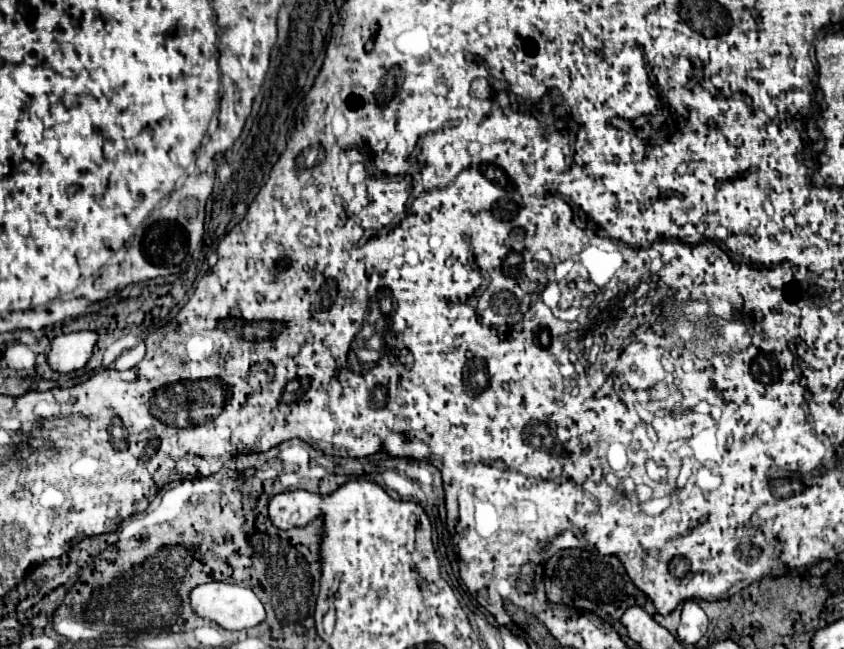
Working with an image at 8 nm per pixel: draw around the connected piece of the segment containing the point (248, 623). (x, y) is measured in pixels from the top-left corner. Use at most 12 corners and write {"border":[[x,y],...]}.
{"border":[[212,581],[190,593],[192,609],[224,629],[266,619],[248,587]]}

